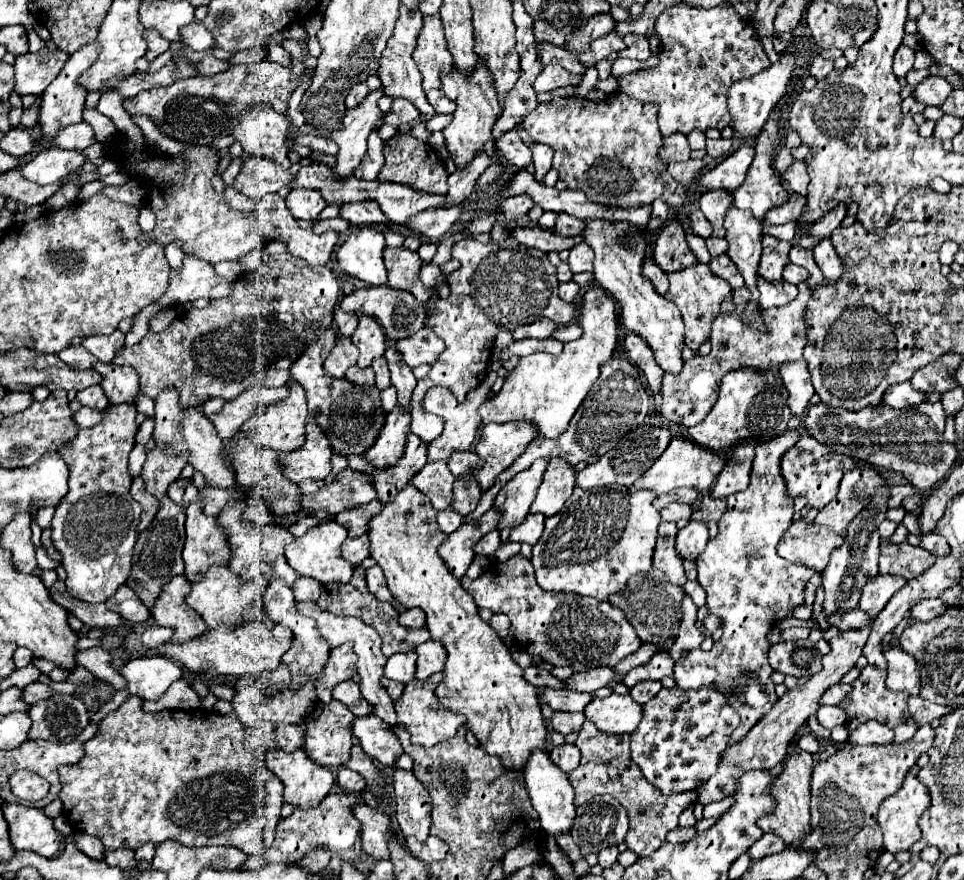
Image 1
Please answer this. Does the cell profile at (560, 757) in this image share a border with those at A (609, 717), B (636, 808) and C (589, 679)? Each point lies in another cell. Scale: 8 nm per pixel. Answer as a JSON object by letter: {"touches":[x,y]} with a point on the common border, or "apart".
{"A":"apart","B":{"touches":[579,759]},"C":"apart"}

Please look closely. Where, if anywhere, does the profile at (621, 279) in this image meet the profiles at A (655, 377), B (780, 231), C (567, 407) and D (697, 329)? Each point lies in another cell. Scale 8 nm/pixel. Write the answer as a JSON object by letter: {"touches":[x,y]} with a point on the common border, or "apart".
{"A":{"touches":[649,346]},"B":"apart","C":{"touches":[613,298]},"D":{"touches":[680,316]}}

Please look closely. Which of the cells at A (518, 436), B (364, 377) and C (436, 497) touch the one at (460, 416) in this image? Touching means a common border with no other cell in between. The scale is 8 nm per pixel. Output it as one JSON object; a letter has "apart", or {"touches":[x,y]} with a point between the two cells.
{"A":{"touches":[477,437]},"B":"apart","C":{"touches":[436,460]}}

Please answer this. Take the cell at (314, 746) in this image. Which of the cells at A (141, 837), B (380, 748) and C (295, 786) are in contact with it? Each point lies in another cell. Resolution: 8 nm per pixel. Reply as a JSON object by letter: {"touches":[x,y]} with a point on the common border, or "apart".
{"A":{"touches":[304,736]},"B":{"touches":[352,728]},"C":{"touches":[315,760]}}

